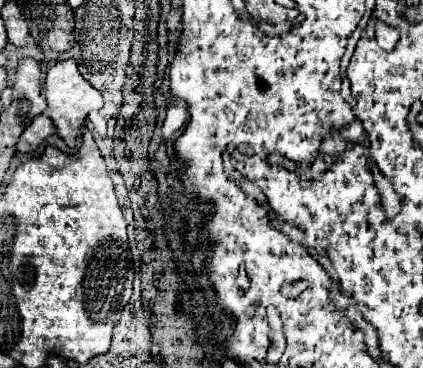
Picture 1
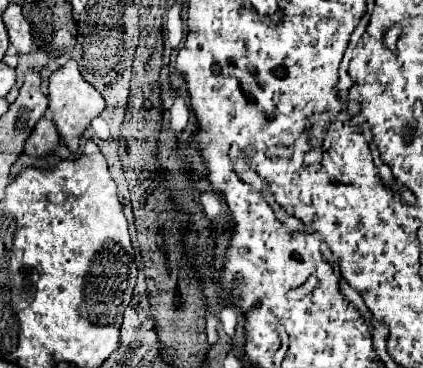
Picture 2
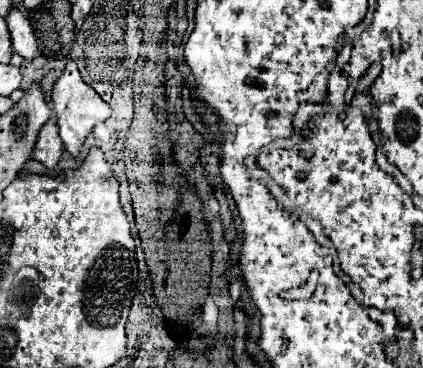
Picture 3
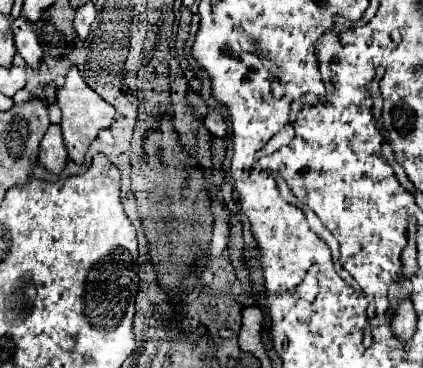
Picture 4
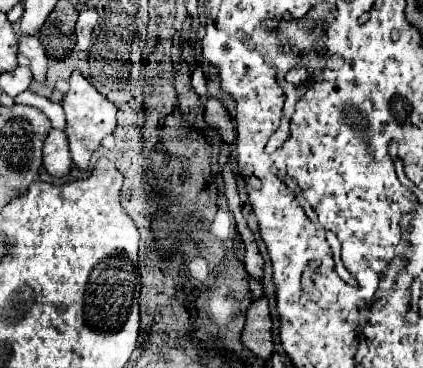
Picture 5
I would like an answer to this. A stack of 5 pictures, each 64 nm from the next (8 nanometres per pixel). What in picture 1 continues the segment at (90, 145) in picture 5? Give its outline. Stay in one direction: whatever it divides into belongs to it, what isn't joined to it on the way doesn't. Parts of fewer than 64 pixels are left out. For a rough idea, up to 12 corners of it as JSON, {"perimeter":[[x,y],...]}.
{"perimeter":[[76,60],[48,68],[44,114],[68,148],[102,94]]}

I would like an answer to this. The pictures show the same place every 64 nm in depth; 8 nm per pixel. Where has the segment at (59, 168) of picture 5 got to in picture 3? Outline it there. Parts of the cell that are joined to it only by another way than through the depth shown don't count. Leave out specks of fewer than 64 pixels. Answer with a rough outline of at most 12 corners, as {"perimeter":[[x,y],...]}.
{"perimeter":[[48,120],[38,136],[34,160],[56,168],[64,144],[56,120]]}

